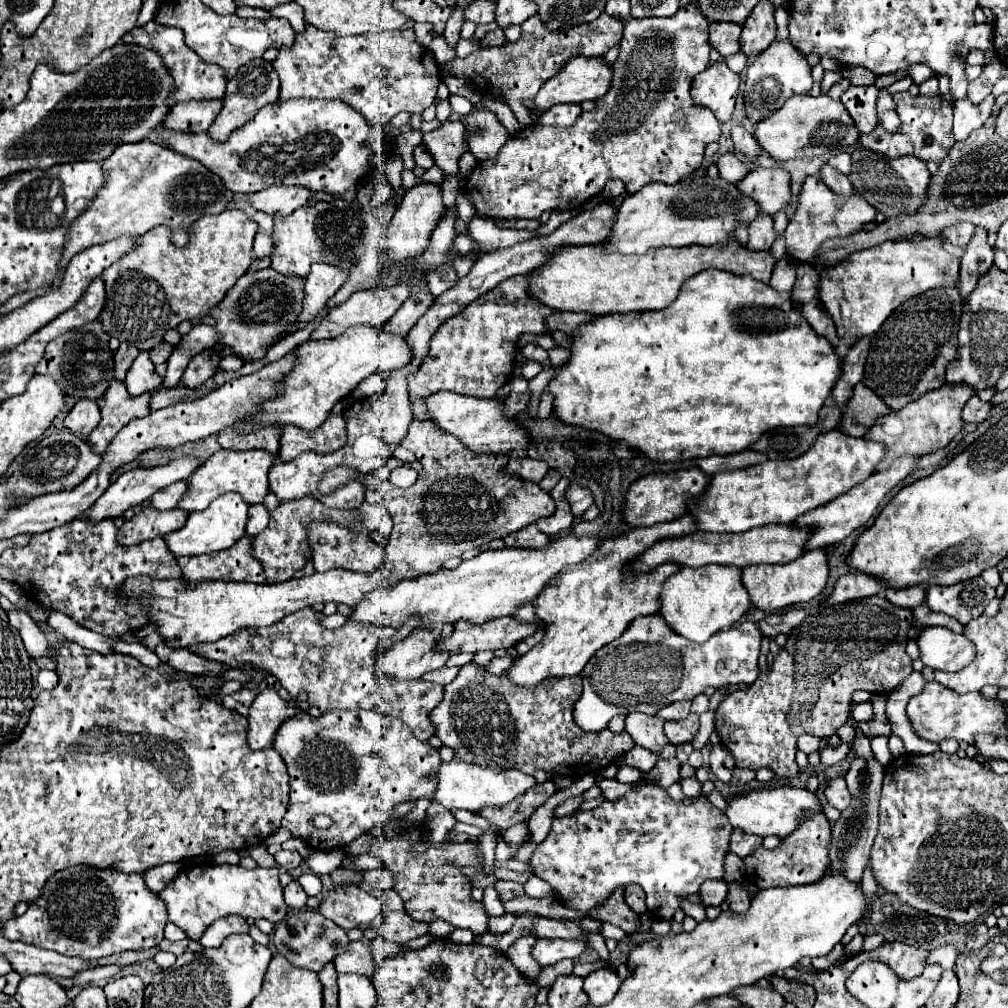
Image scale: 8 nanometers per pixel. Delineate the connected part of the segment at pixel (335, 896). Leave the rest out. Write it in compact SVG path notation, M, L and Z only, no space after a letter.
M337 886L323 898L319 912L341 928L369 926L381 914L381 906L375 896L359 890L357 886Z

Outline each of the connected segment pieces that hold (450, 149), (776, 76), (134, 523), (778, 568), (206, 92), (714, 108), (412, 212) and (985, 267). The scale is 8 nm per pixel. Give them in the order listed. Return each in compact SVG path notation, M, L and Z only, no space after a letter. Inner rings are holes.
M461 121L444 122L438 129L425 133L422 141L443 172L459 176L461 190L465 184L465 176L459 174L457 160L468 149L465 134L466 129Z
M773 40L771 46L765 52L757 54L751 66L747 68L745 114L753 124L757 124L761 122L761 118L769 118L769 114L781 108L787 98L795 94L809 94L811 86L811 66L807 64L805 56L799 50L795 50L795 46L789 40Z
M153 506L137 512L131 520L127 520L121 528L119 528L119 542L121 544L137 544L143 540L151 540L157 534L169 534L177 528L183 528L187 522L189 512L181 510L181 508L173 508L173 510L153 510Z
M825 548L809 550L789 564L753 564L743 570L743 584L751 596L753 606L765 612L781 610L791 604L811 602L813 598L823 594L827 580L829 580L829 560Z
M151 20L147 22L145 26L135 26L133 30L129 30L125 36L123 36L123 42L125 44L139 44L139 46L145 46L145 48L153 48L161 54L161 58L165 60L165 66L169 70L173 70L173 80L175 80L175 92L173 92L173 98L169 100L169 106L177 104L177 102L183 102L183 100L209 100L209 98L223 98L225 94L225 74L221 70L221 66L217 64L205 64L201 62L201 58L189 50L189 46L185 46L183 42L183 34L181 30L173 28L173 26L161 26L159 22Z
M725 58L713 62L693 80L691 96L697 104L709 108L719 122L727 122L733 114L735 96L739 90L739 74L729 70Z
M423 182L423 184L409 188L403 196L399 210L395 212L395 216L393 216L393 220L387 228L387 234L385 234L385 254L387 254L387 258L401 262L401 260L409 260L409 258L423 254L425 248L427 248L427 242L429 242L431 230L435 228L435 224L443 216L443 212L445 212L445 204L441 200L439 184Z
M975 226L971 242L965 246L965 254L961 258L961 282L959 292L963 298L971 294L977 284L977 278L987 274L993 266L993 250L987 244L987 230Z

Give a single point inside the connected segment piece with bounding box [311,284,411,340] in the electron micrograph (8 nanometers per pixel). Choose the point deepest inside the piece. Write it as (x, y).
(375, 307)

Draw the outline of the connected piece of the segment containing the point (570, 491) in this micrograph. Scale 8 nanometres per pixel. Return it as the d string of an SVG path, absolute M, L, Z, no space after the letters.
M571 484L567 488L567 494L565 494L567 502L571 504L571 510L575 514L575 518L581 518L581 514L593 504L593 494L589 488L585 486L579 486L579 484Z

